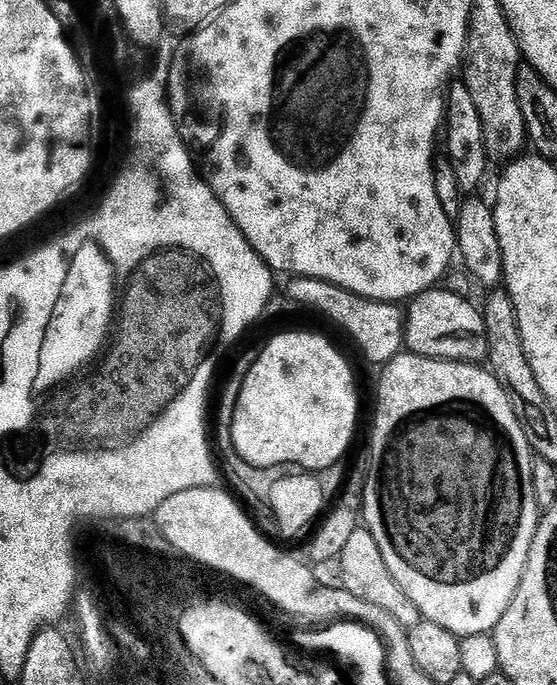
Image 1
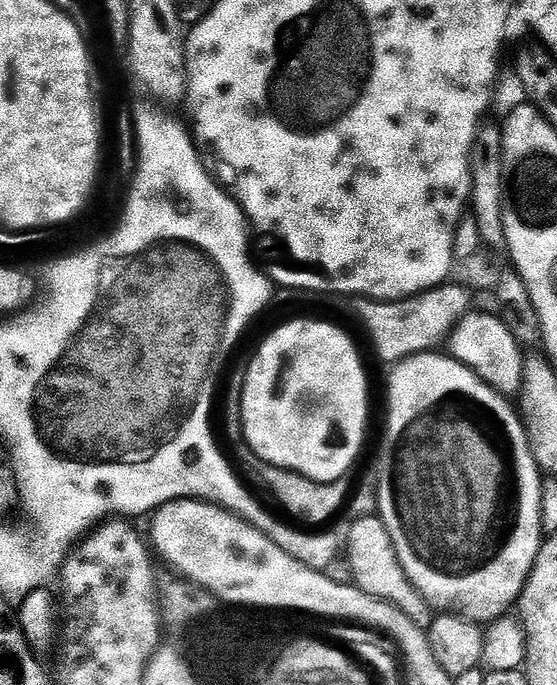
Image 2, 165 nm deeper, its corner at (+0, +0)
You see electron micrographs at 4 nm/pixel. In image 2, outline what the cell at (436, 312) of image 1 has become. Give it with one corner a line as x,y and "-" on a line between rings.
469,311
468,315
456,325
451,337
451,355
461,364
471,368
481,380
488,383
495,392
505,398
512,398
519,393
524,382
525,353
521,344
515,340
509,325
499,316

